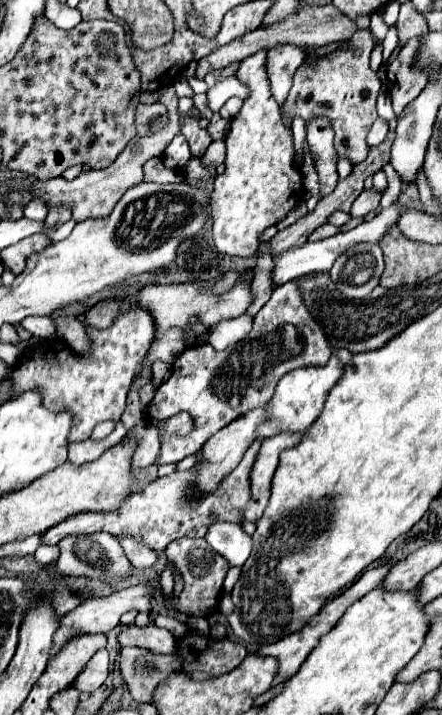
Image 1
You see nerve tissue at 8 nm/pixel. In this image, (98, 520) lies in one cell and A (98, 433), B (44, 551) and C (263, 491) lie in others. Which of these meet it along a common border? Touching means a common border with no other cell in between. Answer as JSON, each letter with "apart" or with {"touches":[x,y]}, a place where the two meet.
{"A":"apart","B":{"touches":[50,544]},"C":{"touches":[249,481]}}

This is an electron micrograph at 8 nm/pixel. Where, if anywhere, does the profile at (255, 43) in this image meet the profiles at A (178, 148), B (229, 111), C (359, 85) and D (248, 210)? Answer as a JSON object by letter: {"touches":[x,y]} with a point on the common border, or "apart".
{"A":"apart","B":"apart","C":{"touches":[353,32]},"D":{"touches":[252,54]}}

